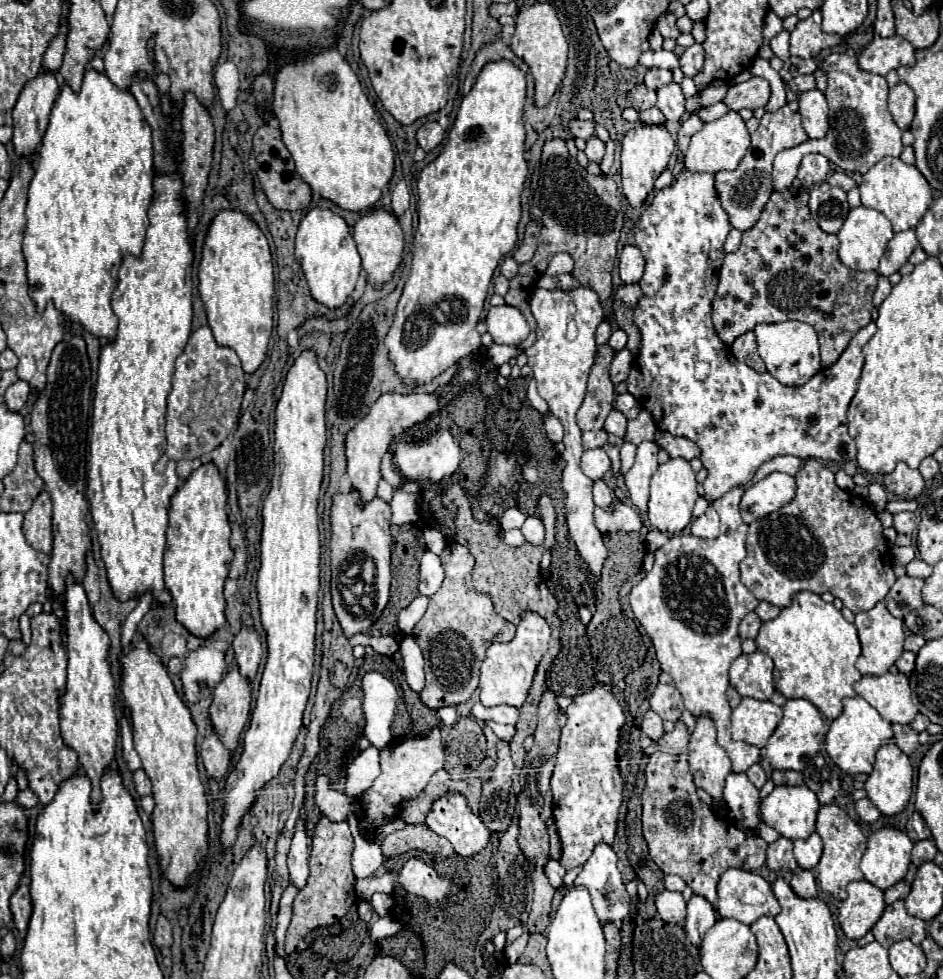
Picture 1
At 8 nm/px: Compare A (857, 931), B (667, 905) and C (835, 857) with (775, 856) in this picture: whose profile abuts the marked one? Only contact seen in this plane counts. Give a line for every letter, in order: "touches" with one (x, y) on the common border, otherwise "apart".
A: apart
B: apart
C: apart

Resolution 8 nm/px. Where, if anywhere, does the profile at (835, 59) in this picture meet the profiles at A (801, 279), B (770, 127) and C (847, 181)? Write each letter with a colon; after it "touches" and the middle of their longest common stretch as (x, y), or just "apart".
A: touches (782, 189)
B: touches (777, 154)
C: touches (844, 170)

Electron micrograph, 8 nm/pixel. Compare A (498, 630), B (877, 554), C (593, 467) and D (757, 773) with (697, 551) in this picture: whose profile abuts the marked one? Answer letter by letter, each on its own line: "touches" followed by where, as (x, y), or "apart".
A: apart
B: touches (740, 571)
C: apart
D: touches (750, 765)

